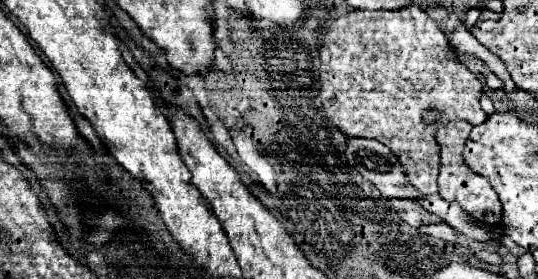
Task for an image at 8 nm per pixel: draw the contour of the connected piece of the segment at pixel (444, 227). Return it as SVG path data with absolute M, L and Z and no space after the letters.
M440 222L440 224L430 224L430 226L424 226L420 228L422 234L428 234L428 236L436 236L436 238L442 238L446 242L458 242L458 234L456 230L446 224L446 222Z

